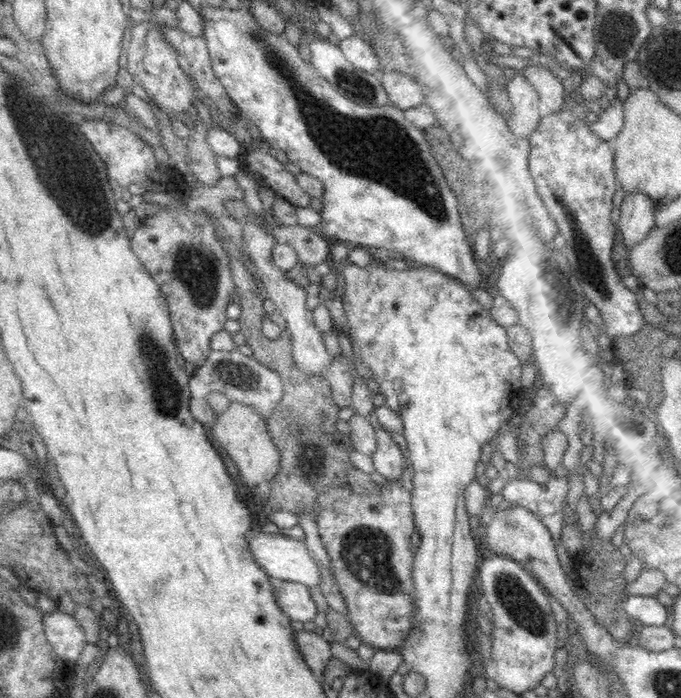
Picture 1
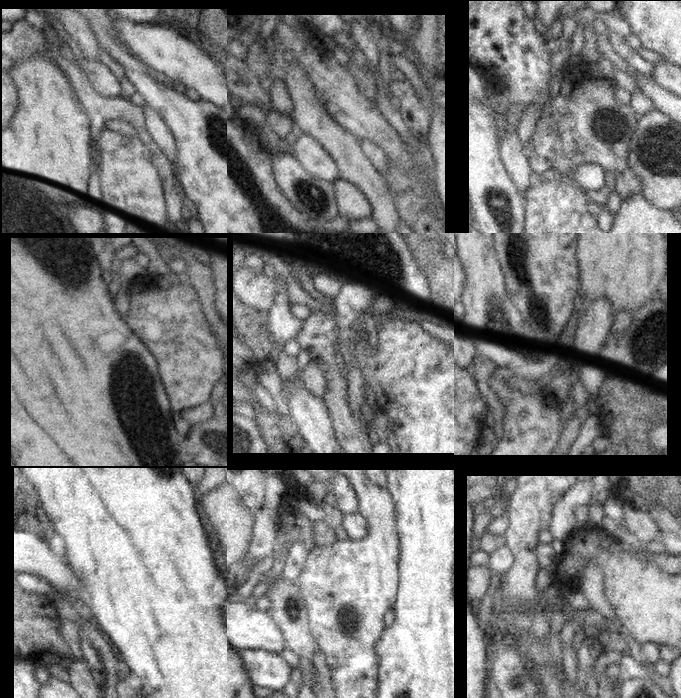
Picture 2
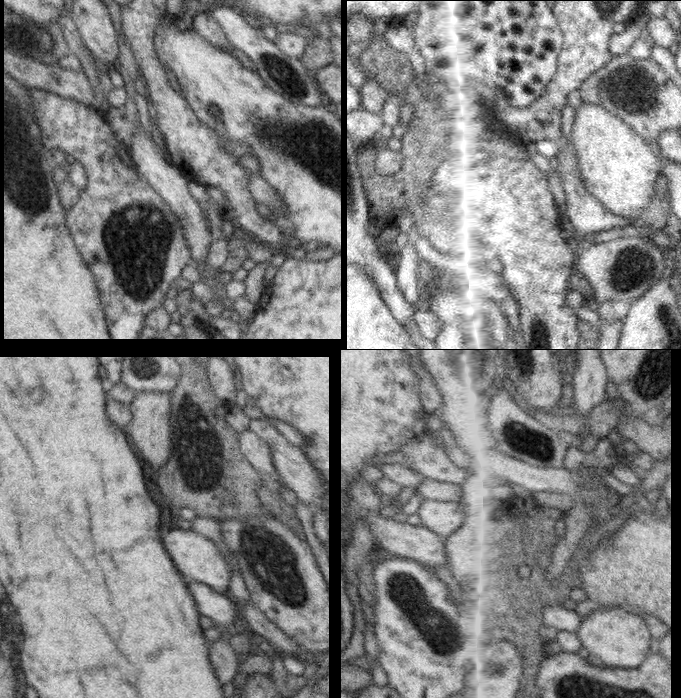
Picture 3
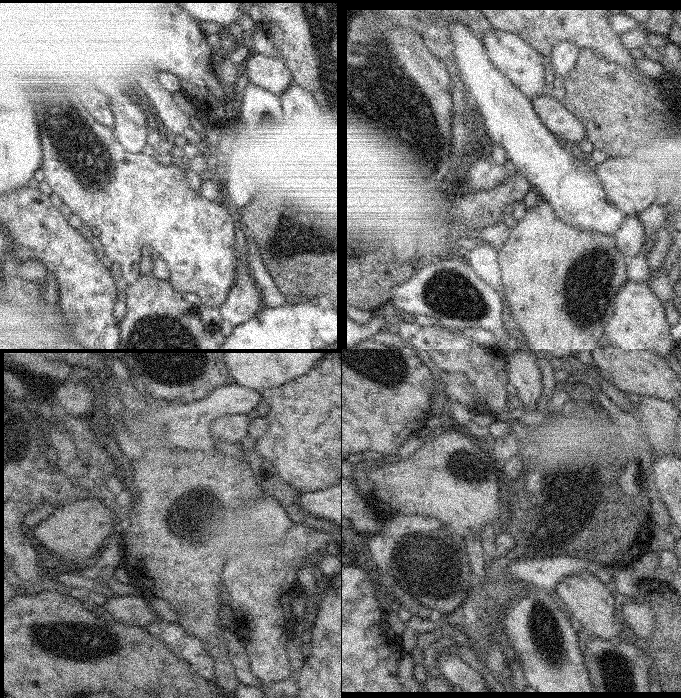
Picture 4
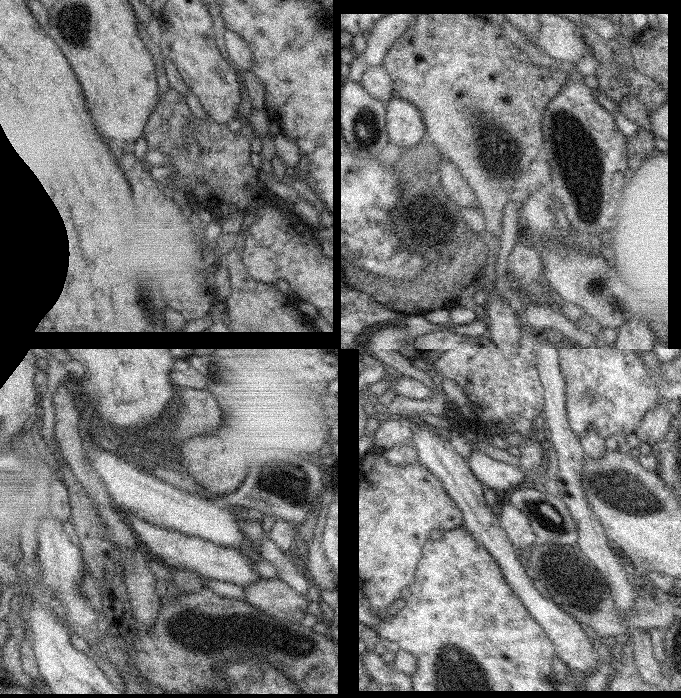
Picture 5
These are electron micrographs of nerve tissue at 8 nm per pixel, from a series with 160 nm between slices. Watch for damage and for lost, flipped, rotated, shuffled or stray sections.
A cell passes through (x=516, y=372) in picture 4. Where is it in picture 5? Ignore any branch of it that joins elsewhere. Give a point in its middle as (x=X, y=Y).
(x=633, y=348)

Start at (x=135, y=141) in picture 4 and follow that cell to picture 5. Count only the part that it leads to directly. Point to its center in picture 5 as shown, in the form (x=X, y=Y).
(x=187, y=40)

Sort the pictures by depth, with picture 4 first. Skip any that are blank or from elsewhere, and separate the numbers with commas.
4, 5, 2, 1, 3

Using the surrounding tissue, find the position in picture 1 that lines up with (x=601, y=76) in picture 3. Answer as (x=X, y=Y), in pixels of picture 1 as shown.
(x=648, y=51)

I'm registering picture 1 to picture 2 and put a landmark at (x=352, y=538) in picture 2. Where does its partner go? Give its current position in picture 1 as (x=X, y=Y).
(x=367, y=470)

